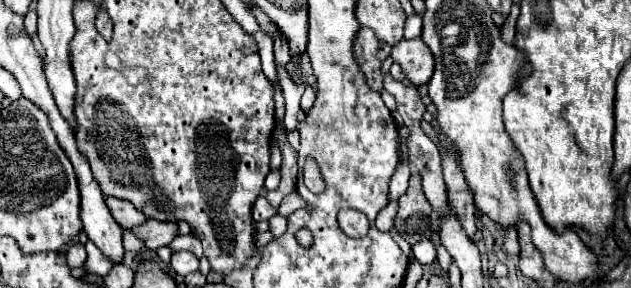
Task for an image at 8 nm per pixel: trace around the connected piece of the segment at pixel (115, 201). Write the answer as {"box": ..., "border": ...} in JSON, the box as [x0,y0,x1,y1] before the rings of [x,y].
{"box":[107,196,145,228],"border":[[[107,196],[107,206],[113,214],[113,218],[117,220],[117,224],[121,228],[137,228],[141,222],[145,222],[145,214],[141,214],[131,202],[127,200],[119,200],[119,198],[113,198],[113,196]]]}

